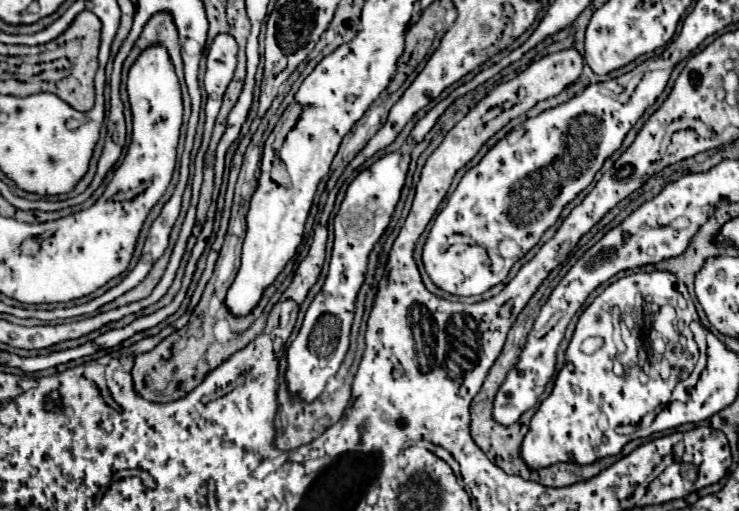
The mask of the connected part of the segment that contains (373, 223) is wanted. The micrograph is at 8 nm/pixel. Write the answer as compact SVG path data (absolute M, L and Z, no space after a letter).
M395 151L375 161L369 169L361 171L347 187L341 209L335 215L335 243L329 261L329 275L323 289L309 305L297 339L287 349L287 385L289 391L293 395L299 393L303 401L315 401L323 393L329 377L339 371L349 351L355 301L361 285L365 283L367 259L371 249L391 223L395 205L399 203L401 189L405 185L407 171L409 155Z

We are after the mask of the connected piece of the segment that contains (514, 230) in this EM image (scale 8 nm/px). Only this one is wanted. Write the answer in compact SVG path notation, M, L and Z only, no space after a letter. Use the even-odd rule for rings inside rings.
M665 65L661 69L647 71L643 77L639 77L639 81L635 77L631 79L629 73L619 79L589 85L581 95L575 95L573 99L543 111L541 115L527 119L523 123L525 133L517 143L509 143L505 137L491 147L481 163L463 175L445 209L437 215L431 227L423 249L423 263L431 281L443 291L461 297L481 295L493 285L501 283L513 265L537 245L545 231L559 219L561 211L571 203L571 199L575 199L593 181L593 175L621 147L629 129L663 93L669 77L671 67ZM481 246L485 247L488 255ZM493 250L497 256L491 256Z

